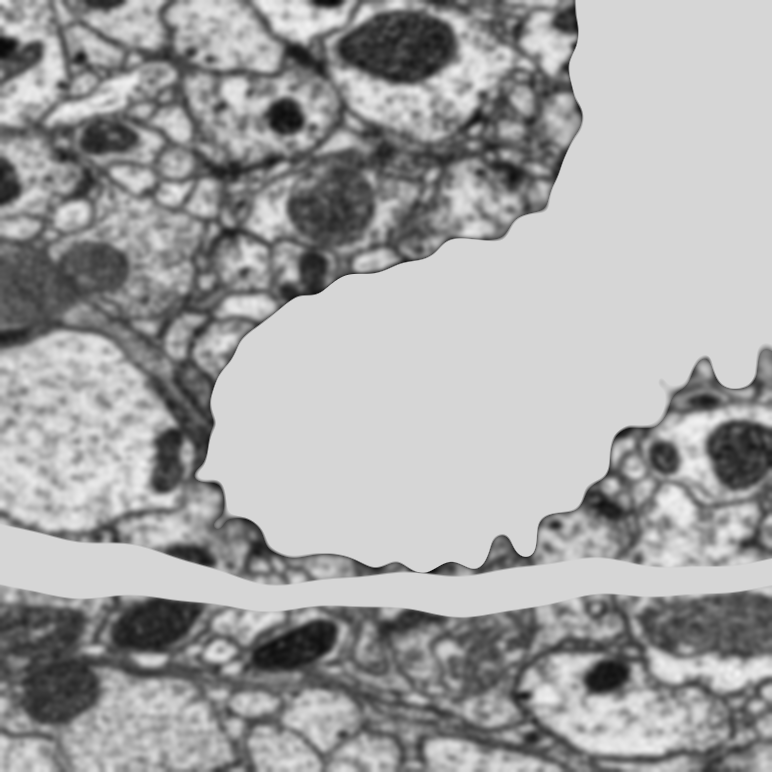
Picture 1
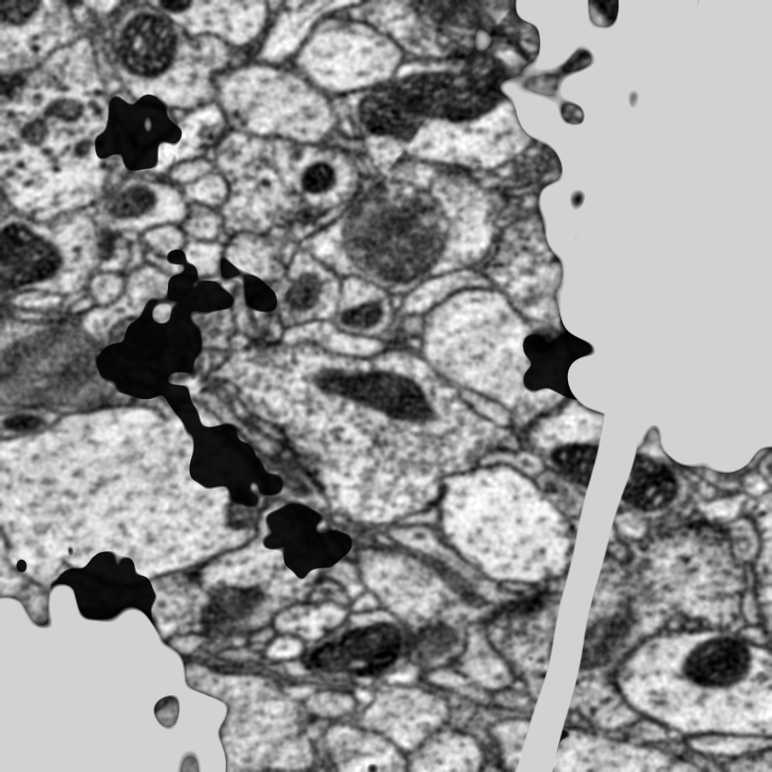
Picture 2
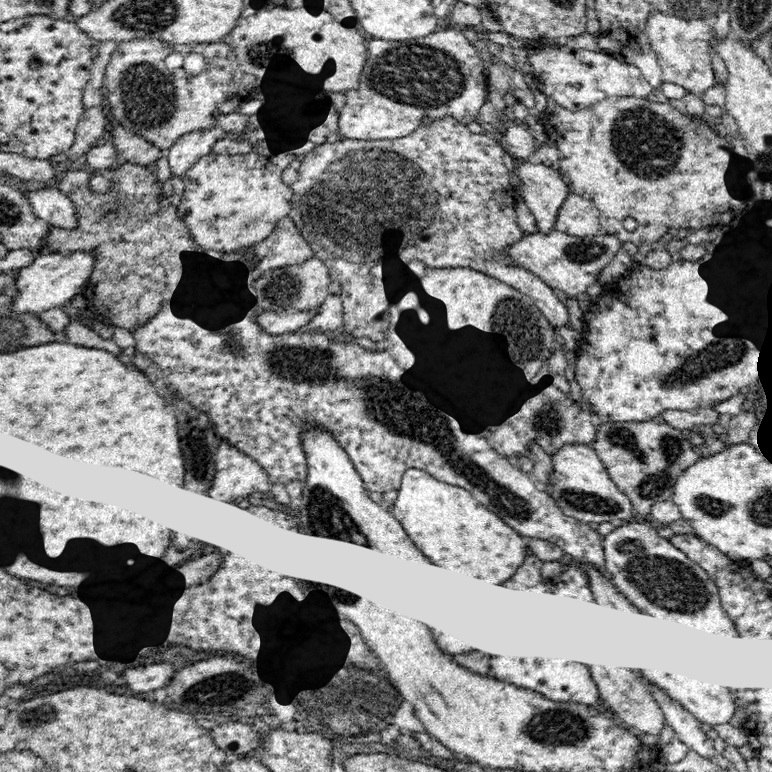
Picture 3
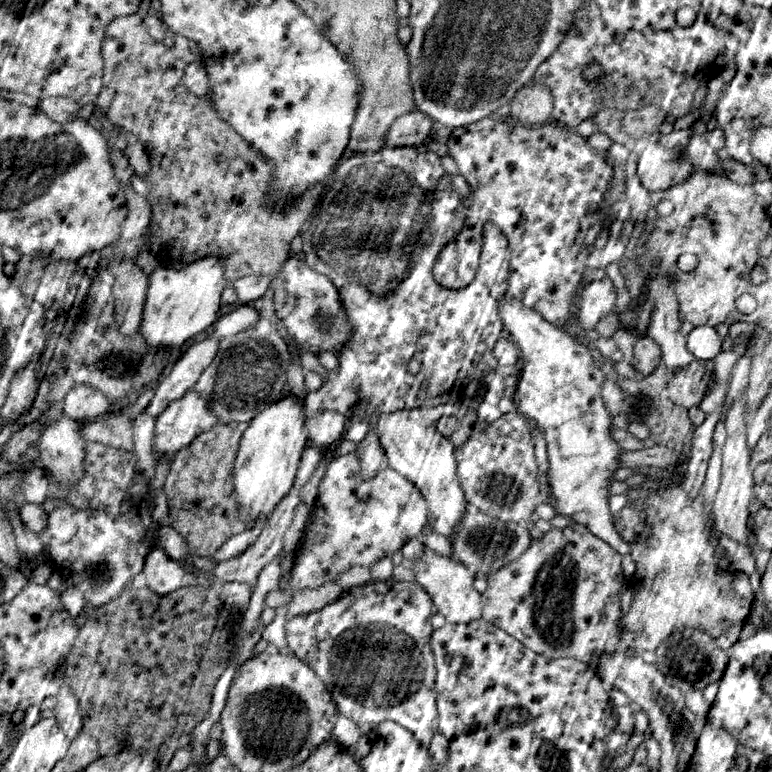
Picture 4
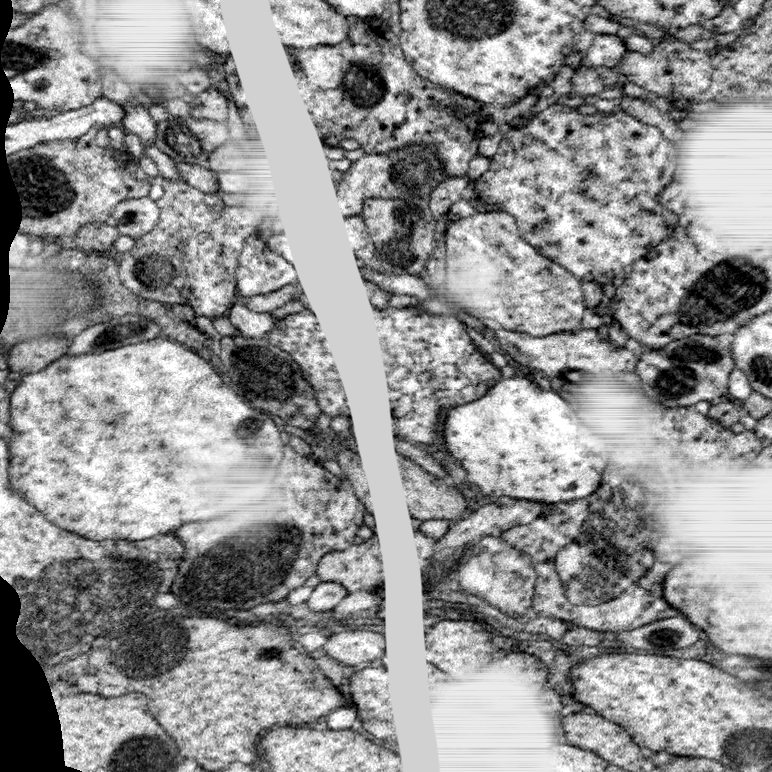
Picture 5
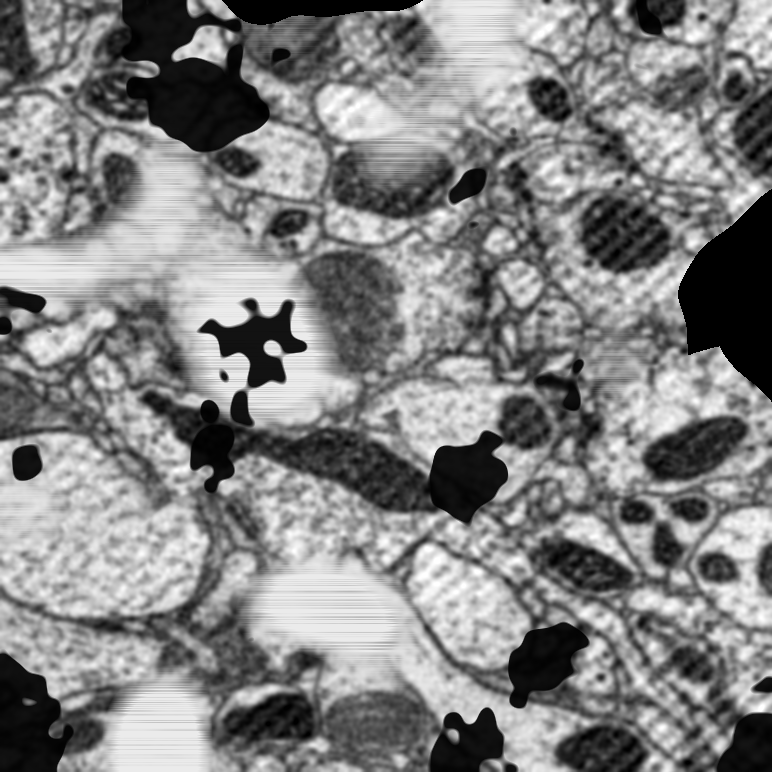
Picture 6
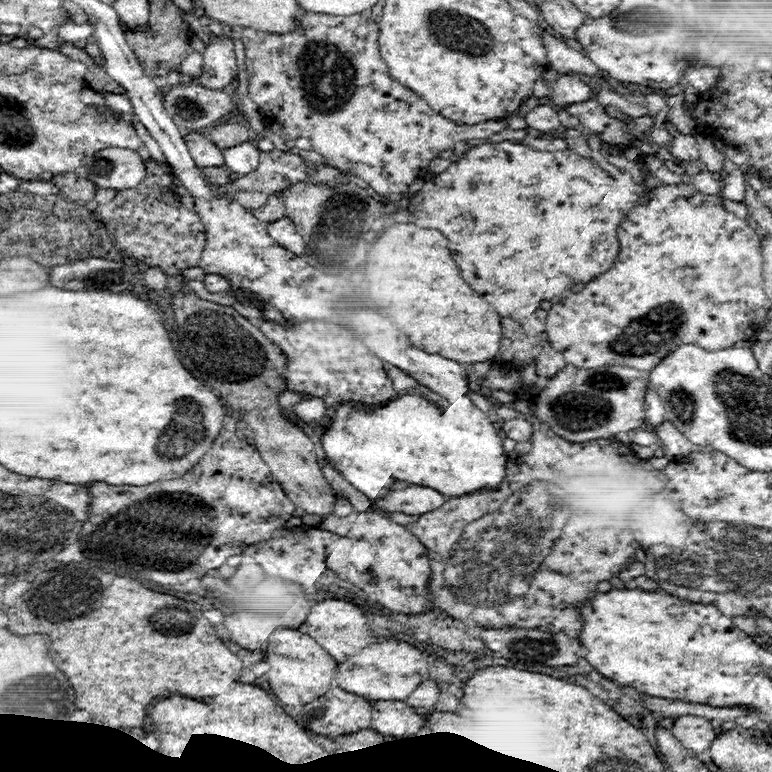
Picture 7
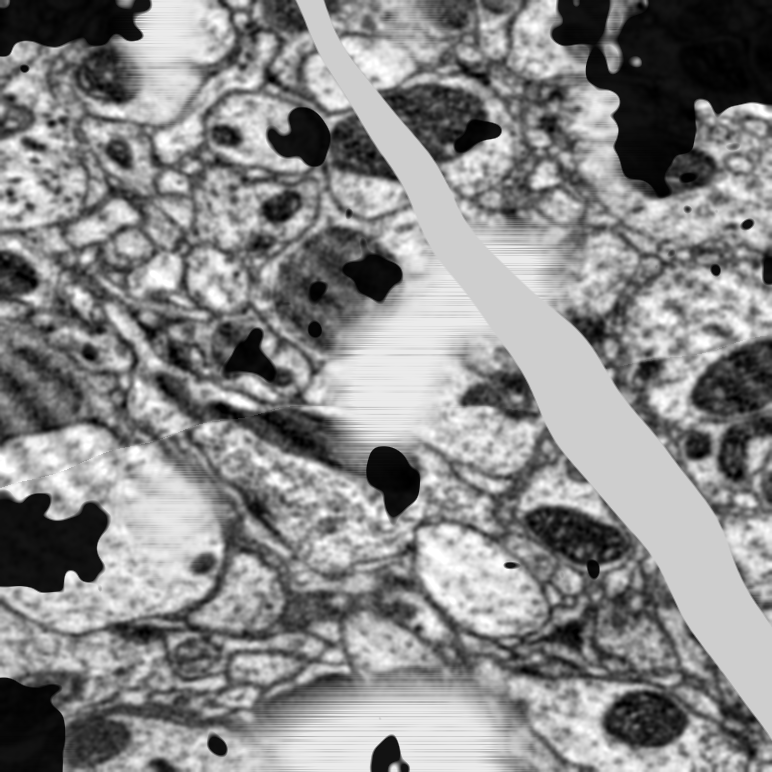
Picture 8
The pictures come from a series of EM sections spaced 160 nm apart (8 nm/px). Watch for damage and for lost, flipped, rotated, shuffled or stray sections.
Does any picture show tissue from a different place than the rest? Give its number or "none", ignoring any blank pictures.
4

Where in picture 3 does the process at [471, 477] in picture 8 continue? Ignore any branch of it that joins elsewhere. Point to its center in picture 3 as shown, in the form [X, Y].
[550, 419]

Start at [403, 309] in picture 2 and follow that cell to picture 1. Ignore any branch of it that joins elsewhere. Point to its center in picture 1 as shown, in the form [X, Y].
[376, 261]

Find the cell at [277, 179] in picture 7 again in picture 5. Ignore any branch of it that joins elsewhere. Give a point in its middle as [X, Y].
[193, 255]

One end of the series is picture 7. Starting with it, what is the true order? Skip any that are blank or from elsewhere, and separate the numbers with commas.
7, 5, 1, 2, 8, 6, 3

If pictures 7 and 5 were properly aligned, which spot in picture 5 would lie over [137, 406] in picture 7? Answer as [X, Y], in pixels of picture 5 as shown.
[198, 443]

